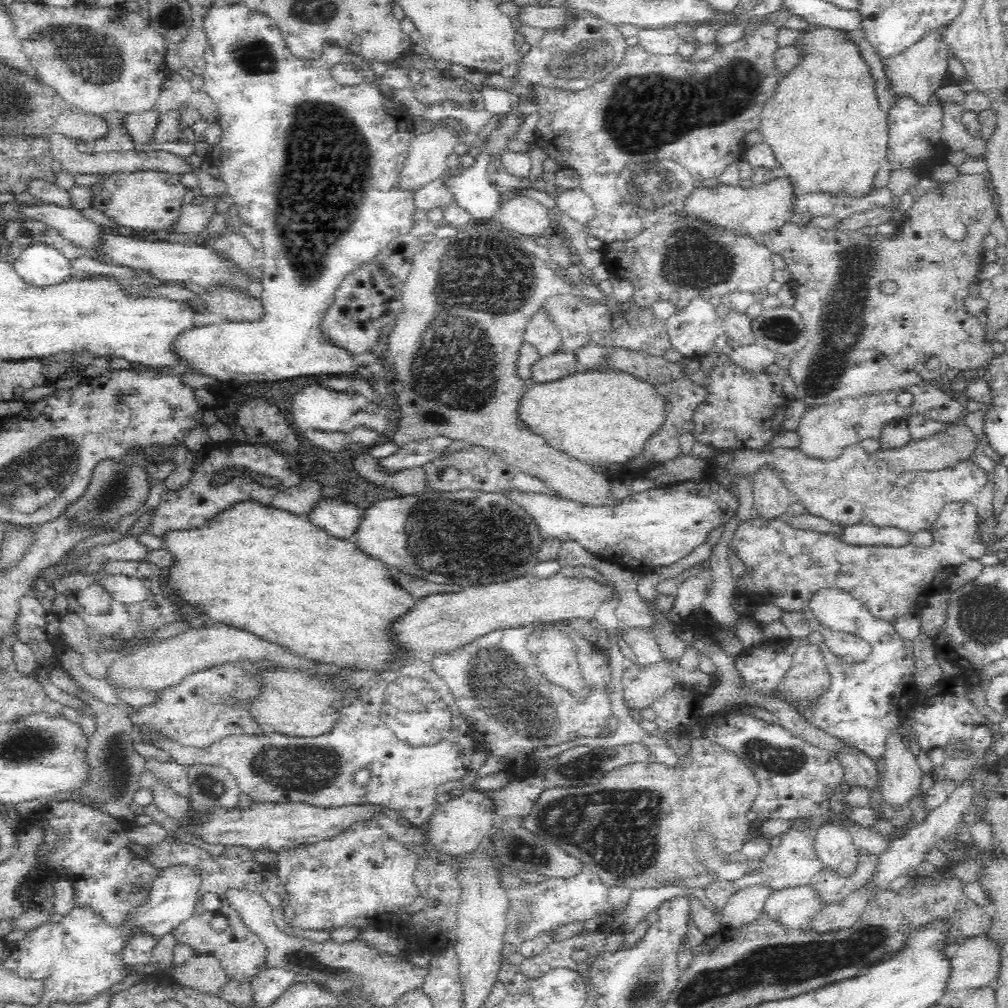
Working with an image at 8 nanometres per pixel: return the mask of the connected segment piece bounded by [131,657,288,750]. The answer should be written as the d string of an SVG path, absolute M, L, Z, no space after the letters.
M241 657L236 661L225 661L221 664L192 672L184 677L180 684L166 687L161 693L161 699L150 706L141 707L138 712L132 713L131 718L135 725L152 725L164 731L164 735L172 741L186 748L205 750L213 744L220 742L230 736L250 736L251 738L260 738L269 730L260 725L254 716L251 708L252 700L260 698L261 694L269 687L269 676L276 671L288 671L288 667L280 661L274 659L248 659Z

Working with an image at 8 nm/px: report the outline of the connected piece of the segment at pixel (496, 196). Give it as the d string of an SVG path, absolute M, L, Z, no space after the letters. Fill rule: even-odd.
M481 150L475 163L452 177L448 186L462 208L476 220L491 221L496 224L497 212L502 204L502 196L487 176L487 150Z

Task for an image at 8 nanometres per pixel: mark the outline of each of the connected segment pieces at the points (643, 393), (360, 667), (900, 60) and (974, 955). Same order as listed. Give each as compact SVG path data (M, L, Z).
M605 368L578 369L574 374L542 384L535 383L524 393L519 413L534 432L553 447L590 464L626 463L642 456L644 447L665 425L669 411L668 398L659 383L642 380L623 370Z
M254 501L235 504L231 509L219 514L211 520L211 523L204 528L192 530L175 530L165 536L165 546L173 556L175 565L170 567L171 589L180 592L180 596L190 604L204 610L214 620L220 620L224 624L244 628L244 631L252 632L263 641L278 643L280 647L288 650L290 654L303 656L315 663L330 667L333 671L350 669L358 672L372 672L375 675L402 668L407 662L414 660L414 653L408 651L408 647L397 638L396 629L392 628L398 624L418 601L408 593L401 585L398 585L395 578L388 573L387 564L381 559L364 552L355 540L342 540L322 530L314 524L309 517L299 517L292 512L282 509L275 509L272 506L262 506Z
M950 21L934 28L934 30L928 30L920 40L903 50L902 54L884 60L885 74L890 79L890 86L895 92L905 92L918 103L924 105L928 102L934 102L934 92L938 88L952 83L949 77L949 59L952 52L943 39L949 24Z
M989 931L968 936L963 944L958 946L956 954L949 959L951 971L949 972L949 988L957 991L967 988L975 990L982 987L990 987L995 990L1002 958L1003 942L999 938L989 936Z

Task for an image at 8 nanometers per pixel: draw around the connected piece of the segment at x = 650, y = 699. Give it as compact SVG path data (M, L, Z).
M664 662L646 668L627 664L621 677L626 710L638 719L640 710L650 707L666 693L674 684L674 678L682 679L683 672L680 667L670 667Z

